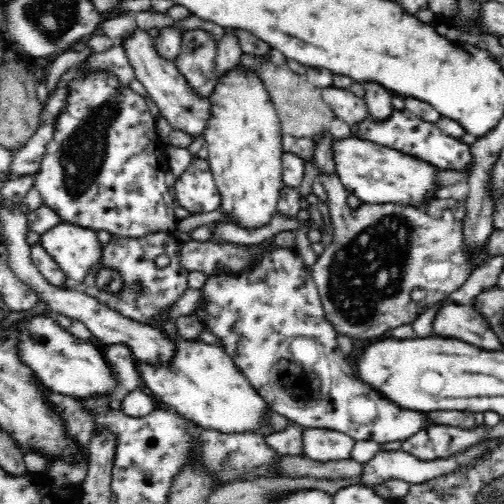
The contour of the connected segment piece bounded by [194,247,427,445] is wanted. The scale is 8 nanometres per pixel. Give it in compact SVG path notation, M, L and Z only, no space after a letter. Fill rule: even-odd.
M280 247L271 253L264 253L251 269L240 274L209 276L201 292L205 296L205 303L194 313L205 320L206 330L219 338L218 344L232 357L239 371L266 401L270 410L299 422L306 429L317 427L338 430L354 441L372 440L380 445L395 441L400 443L427 426L424 413L396 408L396 405L381 400L376 392L357 380L355 371L338 348L338 333L327 319L313 276L292 248ZM296 338L317 342L318 363L311 366L300 363L292 350L292 342Z

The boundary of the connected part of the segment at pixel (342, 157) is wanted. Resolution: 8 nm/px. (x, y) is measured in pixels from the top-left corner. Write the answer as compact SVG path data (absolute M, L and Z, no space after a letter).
M354 135L344 140L335 140L332 137L329 152L332 154L335 173L338 174L344 188L350 192L349 194L358 196L364 203L428 202L430 198L437 198L437 195L443 192L436 190L436 185L434 185L436 167L412 155L376 144L376 142L354 137Z

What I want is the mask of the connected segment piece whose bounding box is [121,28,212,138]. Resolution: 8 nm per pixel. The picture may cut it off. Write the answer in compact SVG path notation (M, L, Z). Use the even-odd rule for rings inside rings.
M136 29L121 44L127 50L130 64L135 70L136 79L142 83L152 100L156 102L161 117L168 121L168 125L173 129L185 132L192 138L198 138L198 136L206 138L207 126L211 120L211 96L200 95L200 92L188 83L188 79L174 64L174 61L160 57L156 53L156 47L154 47L154 38L146 31Z

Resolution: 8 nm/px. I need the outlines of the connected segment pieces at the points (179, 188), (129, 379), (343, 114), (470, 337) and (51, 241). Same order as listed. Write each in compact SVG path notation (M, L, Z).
M195 156L173 186L179 206L193 214L218 210L220 193L213 178L207 159Z
M124 344L101 346L104 362L108 372L116 381L116 388L121 394L132 392L144 387L145 382L136 369L133 352Z
M327 87L322 89L322 97L333 111L334 117L341 118L349 124L349 126L356 126L362 120L369 117L369 112L365 101L358 98L349 89L340 90L334 87Z
M441 303L432 330L432 336L455 338L484 350L501 350L496 333L472 305Z
M70 223L57 224L42 235L39 242L67 278L75 283L95 270L94 264L101 254L97 232Z

